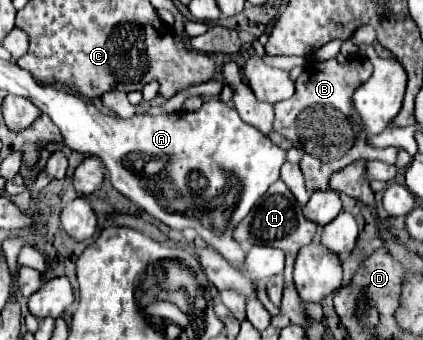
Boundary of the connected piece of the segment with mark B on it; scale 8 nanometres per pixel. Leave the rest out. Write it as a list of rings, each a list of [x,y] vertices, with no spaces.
[[[350,57],[346,63],[338,63],[336,59],[310,61],[304,73],[296,79],[296,93],[290,99],[274,105],[276,131],[288,137],[294,147],[302,151],[300,167],[310,193],[316,189],[326,189],[334,171],[340,171],[342,167],[360,159],[378,159],[376,149],[366,143],[356,111],[352,111],[352,91],[356,91],[356,87],[370,75],[372,63],[364,57]]]

